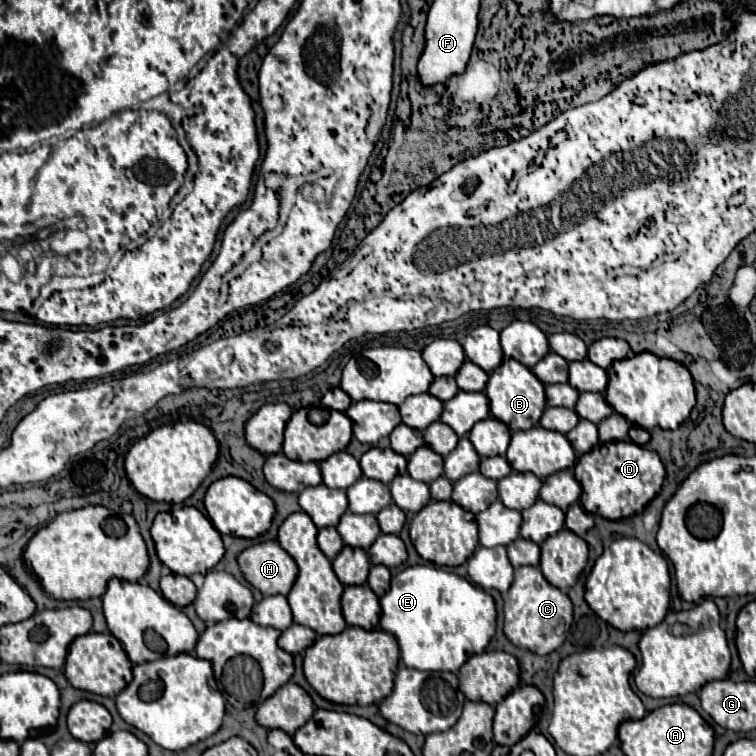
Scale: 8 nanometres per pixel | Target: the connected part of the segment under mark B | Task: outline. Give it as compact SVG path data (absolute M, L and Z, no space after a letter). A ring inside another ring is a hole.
M505 359L489 377L485 395L489 399L491 413L503 421L511 431L531 429L539 423L541 413L545 409L545 385L533 375L529 367L523 367L515 359Z

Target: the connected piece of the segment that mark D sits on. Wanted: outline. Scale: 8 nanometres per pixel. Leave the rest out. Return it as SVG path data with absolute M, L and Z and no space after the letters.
M631 441L599 443L587 455L581 455L575 465L575 479L583 493L581 503L587 511L599 513L605 519L625 519L645 509L645 505L659 493L665 477L665 467L655 451L639 447Z

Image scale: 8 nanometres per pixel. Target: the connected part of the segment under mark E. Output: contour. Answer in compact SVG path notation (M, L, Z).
M413 565L391 579L389 591L381 597L381 629L391 633L401 649L401 659L407 667L419 671L457 671L469 655L483 653L495 635L495 601L481 587L467 579L437 569L433 565Z

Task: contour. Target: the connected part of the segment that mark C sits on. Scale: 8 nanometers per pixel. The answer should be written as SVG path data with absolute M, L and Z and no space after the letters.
M539 567L515 569L515 581L505 597L505 627L503 627L507 639L513 645L529 649L539 655L547 655L567 639L571 621L573 621L573 605L569 595L547 583Z

